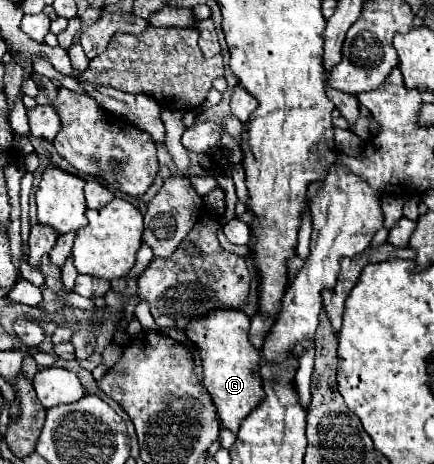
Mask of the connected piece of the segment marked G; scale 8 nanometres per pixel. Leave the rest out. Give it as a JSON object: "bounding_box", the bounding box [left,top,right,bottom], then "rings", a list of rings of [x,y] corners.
{"bounding_box":[185,311,265,435],"rings":[[[213,311],[205,319],[195,319],[185,329],[187,337],[201,351],[203,385],[209,391],[221,425],[237,435],[241,421],[265,399],[259,375],[261,353],[249,343],[249,317],[243,311]]]}

